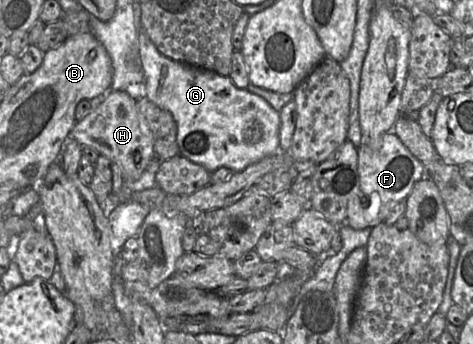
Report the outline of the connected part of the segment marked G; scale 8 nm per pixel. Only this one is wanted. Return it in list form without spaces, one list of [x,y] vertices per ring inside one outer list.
[[[141,25],[138,41],[146,97],[169,111],[175,119],[180,155],[202,165],[211,173],[220,167],[240,172],[280,151],[280,112],[264,98],[247,88],[236,87],[229,76],[165,57]]]

